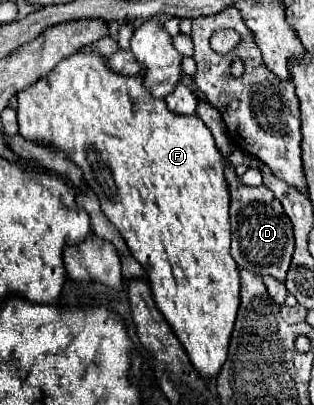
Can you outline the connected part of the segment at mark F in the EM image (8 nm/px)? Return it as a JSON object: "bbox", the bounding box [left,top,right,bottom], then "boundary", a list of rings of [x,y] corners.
{"bbox":[17,53,263,381],"boundary":[[[75,53],[75,55],[69,55],[47,77],[39,79],[29,89],[23,89],[17,95],[17,101],[19,101],[19,105],[17,105],[19,135],[25,137],[25,139],[43,143],[43,145],[53,145],[57,151],[63,151],[77,167],[81,167],[87,185],[93,189],[93,193],[101,201],[101,209],[103,209],[105,217],[119,229],[119,233],[125,239],[131,255],[147,271],[157,309],[163,313],[163,317],[171,325],[173,333],[177,335],[177,339],[185,347],[195,371],[205,381],[215,379],[217,373],[221,371],[221,365],[225,363],[229,341],[231,341],[231,333],[233,333],[233,321],[235,321],[237,311],[239,311],[239,267],[233,261],[233,257],[229,255],[229,243],[231,243],[229,229],[231,229],[231,223],[229,223],[229,189],[227,189],[227,181],[225,181],[225,169],[229,165],[247,165],[249,168],[259,168],[263,163],[257,157],[251,157],[245,151],[235,151],[235,153],[231,153],[227,157],[221,155],[221,151],[215,145],[215,139],[213,139],[211,131],[205,127],[205,123],[199,117],[195,117],[195,115],[185,117],[185,115],[171,113],[163,99],[153,99],[149,95],[149,91],[143,87],[143,79],[141,77],[123,77],[119,73],[109,71],[99,53]]]}

